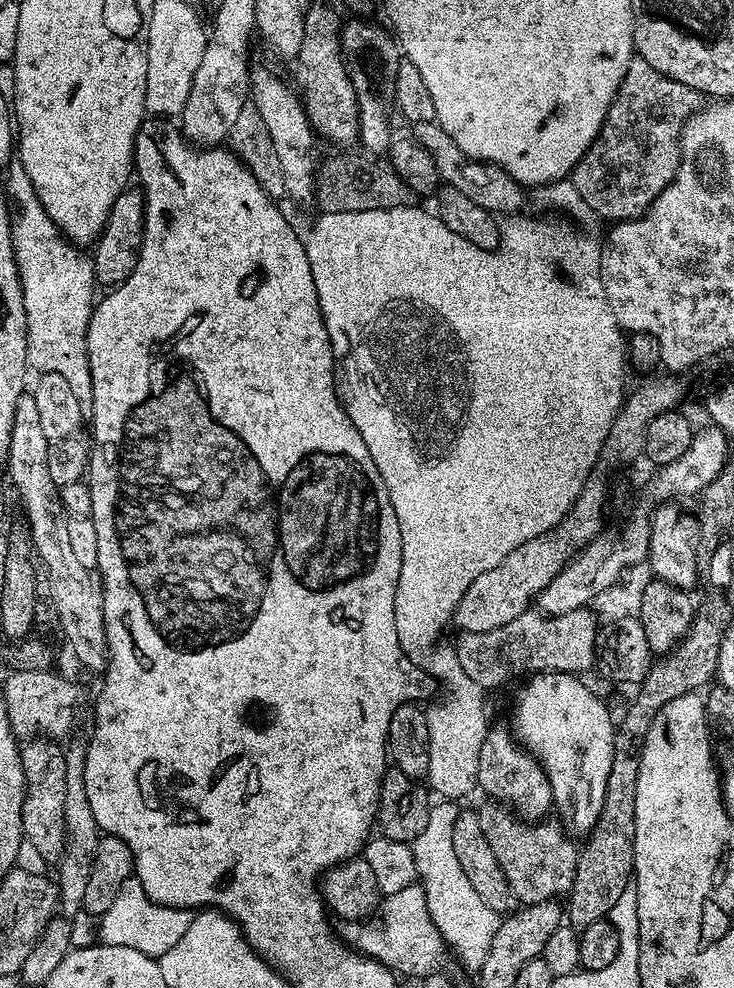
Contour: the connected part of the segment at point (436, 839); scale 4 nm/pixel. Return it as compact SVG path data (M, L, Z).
M441 799L428 809L426 827L422 834L411 842L418 882L424 887L426 906L430 910L430 918L434 926L444 936L445 941L460 955L466 967L479 970L486 954L490 950L490 942L494 942L494 934L498 934L501 913L490 910L474 886L466 879L466 870L462 870L458 862L458 854L454 854L454 822L459 818L462 808L459 803Z

